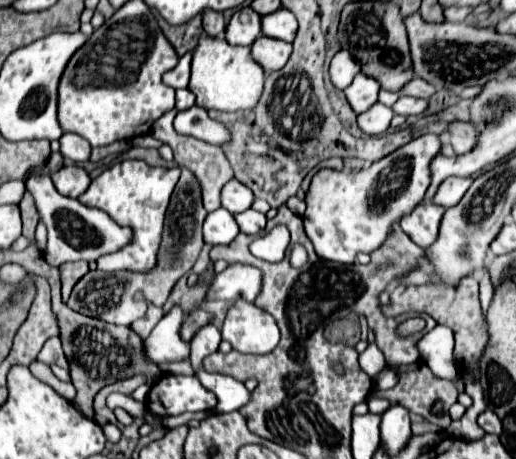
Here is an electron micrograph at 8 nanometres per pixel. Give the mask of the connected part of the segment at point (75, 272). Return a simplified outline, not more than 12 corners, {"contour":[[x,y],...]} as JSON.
{"contour":[[71,262],[60,271],[65,304],[75,284],[87,274],[85,262]]}

